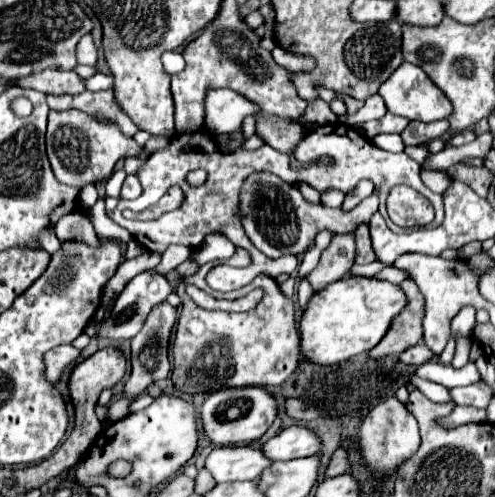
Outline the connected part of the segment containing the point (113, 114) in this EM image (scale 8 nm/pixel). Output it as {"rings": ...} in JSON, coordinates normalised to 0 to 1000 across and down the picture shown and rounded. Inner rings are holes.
{"rings":[[[226,179],[198,187],[170,183],[162,191],[97,191],[97,211],[101,219],[166,219],[206,243],[230,243],[255,276],[267,276],[279,264],[263,235],[234,211]]]}

